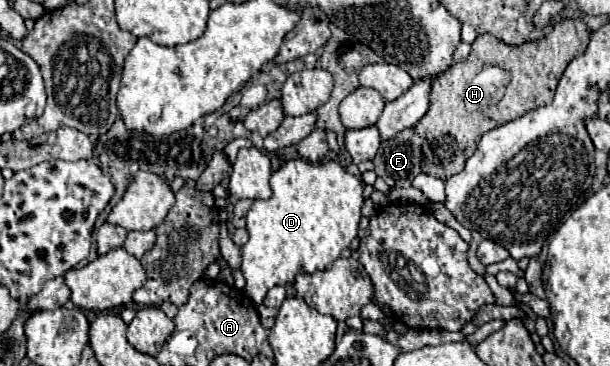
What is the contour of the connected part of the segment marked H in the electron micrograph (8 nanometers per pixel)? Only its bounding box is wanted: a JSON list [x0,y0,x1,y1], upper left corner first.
[414,19,590,181]

